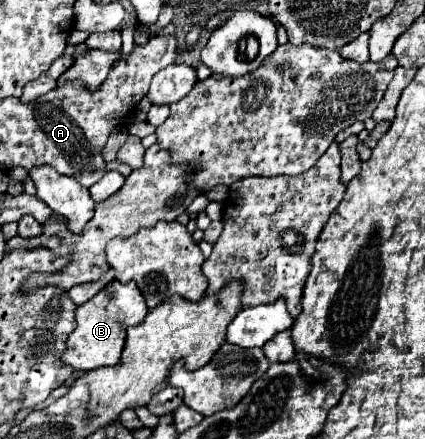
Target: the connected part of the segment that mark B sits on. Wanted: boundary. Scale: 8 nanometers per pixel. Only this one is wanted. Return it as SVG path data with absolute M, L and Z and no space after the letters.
M108 283L104 291L94 295L90 301L80 305L76 309L76 329L70 333L66 341L66 351L62 355L64 363L72 365L80 371L92 371L104 365L116 365L120 363L120 355L124 349L126 329L130 325L140 325L148 313L148 305L144 303L144 297L136 283Z

